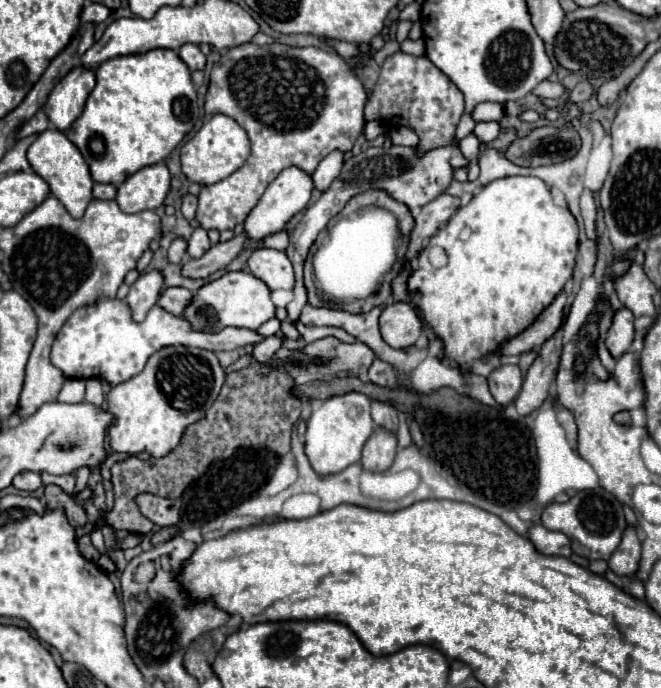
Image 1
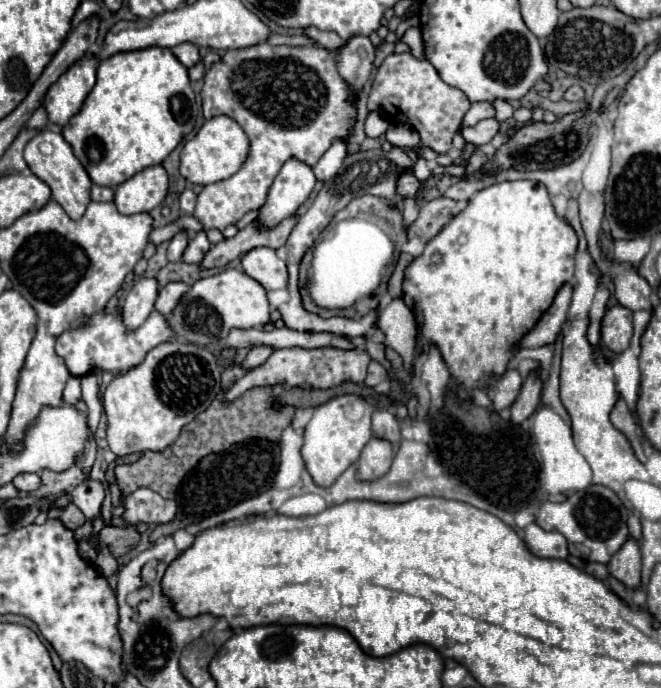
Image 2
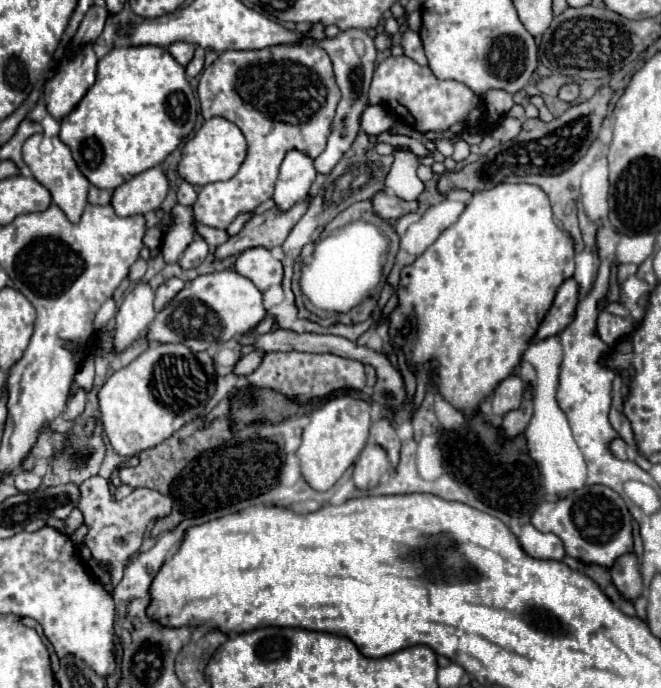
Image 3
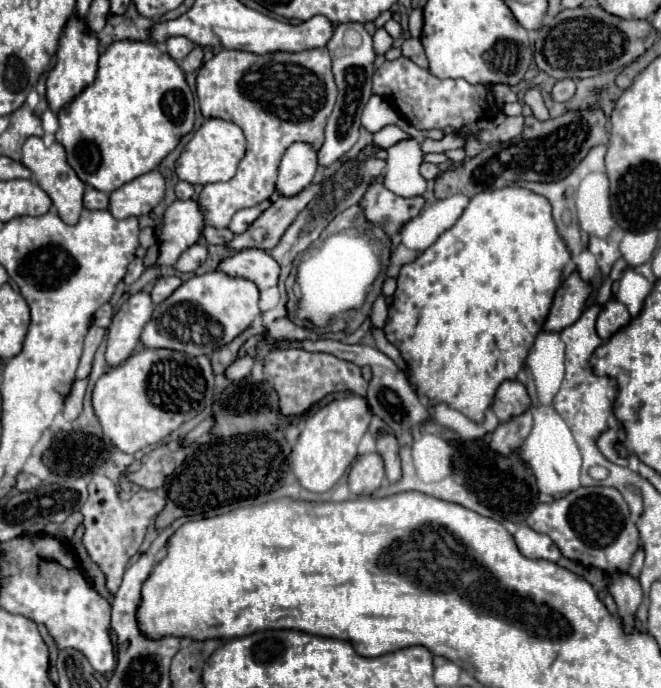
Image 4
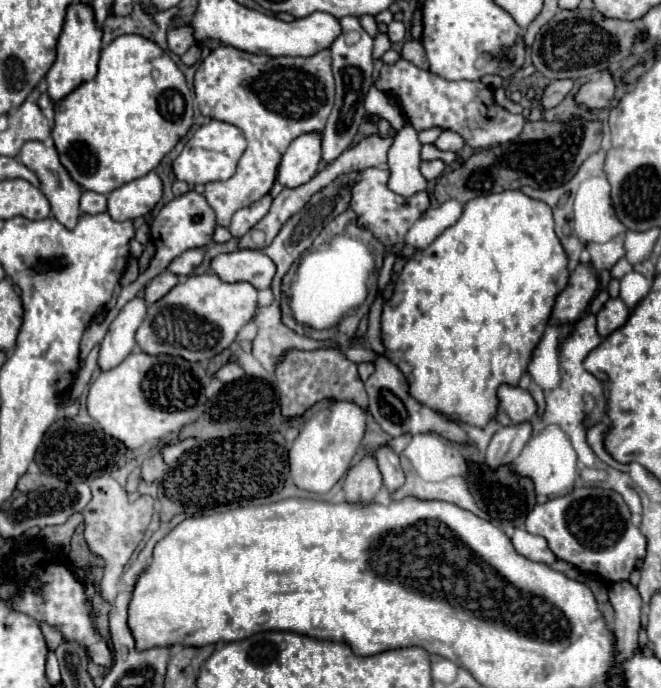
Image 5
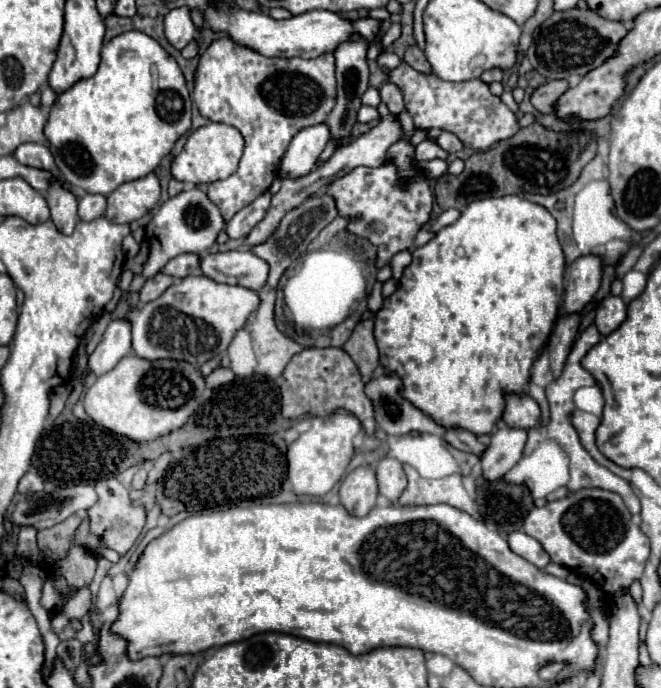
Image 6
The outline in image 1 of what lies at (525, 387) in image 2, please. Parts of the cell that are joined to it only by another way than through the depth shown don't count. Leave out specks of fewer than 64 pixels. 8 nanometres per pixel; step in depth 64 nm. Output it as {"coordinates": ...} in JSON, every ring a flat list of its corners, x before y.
{"coordinates":[[558,330,548,342,542,344,538,358,528,368,522,390,514,400,514,408,518,416,528,416,536,408,540,408,542,402,548,398,550,384,554,382,554,374,556,374,558,360,562,354,562,344,564,344,562,330]]}

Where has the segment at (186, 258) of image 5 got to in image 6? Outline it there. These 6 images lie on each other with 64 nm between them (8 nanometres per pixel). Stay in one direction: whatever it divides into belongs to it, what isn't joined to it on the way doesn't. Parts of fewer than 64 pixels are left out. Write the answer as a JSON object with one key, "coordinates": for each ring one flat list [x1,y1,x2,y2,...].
{"coordinates":[[182,254,182,256,172,258,162,268,162,272,168,274,168,276,172,276,174,280,182,280,186,276,198,276,200,274,198,262,200,262,200,256,196,256,196,254]]}

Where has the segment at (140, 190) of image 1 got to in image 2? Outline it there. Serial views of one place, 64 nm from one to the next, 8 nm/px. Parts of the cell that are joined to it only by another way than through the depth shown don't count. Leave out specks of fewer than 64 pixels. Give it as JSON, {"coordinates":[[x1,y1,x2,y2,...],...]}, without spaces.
{"coordinates":[[158,164,122,182,116,188,114,204,120,214,150,212,164,202,166,192,168,192,168,174]]}

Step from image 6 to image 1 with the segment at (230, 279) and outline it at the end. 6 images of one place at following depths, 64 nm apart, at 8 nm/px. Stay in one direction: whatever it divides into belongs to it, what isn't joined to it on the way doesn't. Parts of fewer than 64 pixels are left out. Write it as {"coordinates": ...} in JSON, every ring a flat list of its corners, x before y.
{"coordinates":[[258,248,246,262,248,272,260,278,270,290,292,290,294,288,294,272,288,256,284,252,272,248]]}

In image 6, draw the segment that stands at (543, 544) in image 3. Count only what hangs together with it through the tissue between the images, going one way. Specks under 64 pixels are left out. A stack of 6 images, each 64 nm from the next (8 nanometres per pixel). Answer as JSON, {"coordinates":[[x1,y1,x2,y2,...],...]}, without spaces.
{"coordinates":[[512,532,512,534,508,536,508,546,512,548,512,552,516,552,516,554,522,556,524,560,532,562,536,568,544,568,544,566,550,562,550,558,548,558,548,554,542,550,540,542,536,542,534,538,530,538,530,536,524,534,524,532]]}

